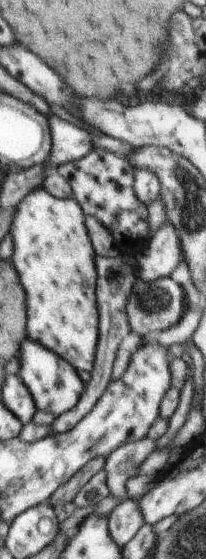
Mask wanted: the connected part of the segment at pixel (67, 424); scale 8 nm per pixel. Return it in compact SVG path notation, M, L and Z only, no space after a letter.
M123 250L112 259L96 256L96 270L98 273L98 287L96 288L96 300L98 301L98 313L100 313L99 325L99 340L97 343L97 350L94 360L94 367L92 368L92 378L85 384L84 391L80 396L80 401L76 405L62 413L62 415L56 416L55 421L52 424L52 431L56 433L66 433L69 429L72 429L78 421L85 415L88 415L102 393L104 389L108 387L111 382L111 371L113 368L114 360L118 349L120 349L120 343L124 337L127 337L131 332L130 321L128 321L128 315L126 315L126 301L128 297L132 295L130 291L136 287L134 283L138 281L137 273L134 273L134 269L129 258L136 259L136 254L131 254L128 251L128 257L123 253Z

